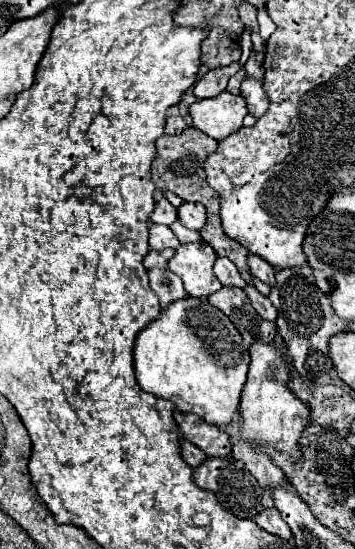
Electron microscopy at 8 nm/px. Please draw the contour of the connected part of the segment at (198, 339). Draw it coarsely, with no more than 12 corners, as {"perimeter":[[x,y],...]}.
{"perimeter":[[206,297],[162,309],[136,379],[216,427],[236,419],[250,353]]}

